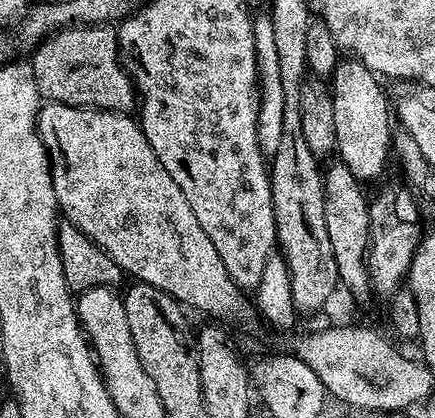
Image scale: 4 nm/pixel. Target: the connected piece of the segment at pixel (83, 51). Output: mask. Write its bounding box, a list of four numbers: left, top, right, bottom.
[30,24,137,114]

